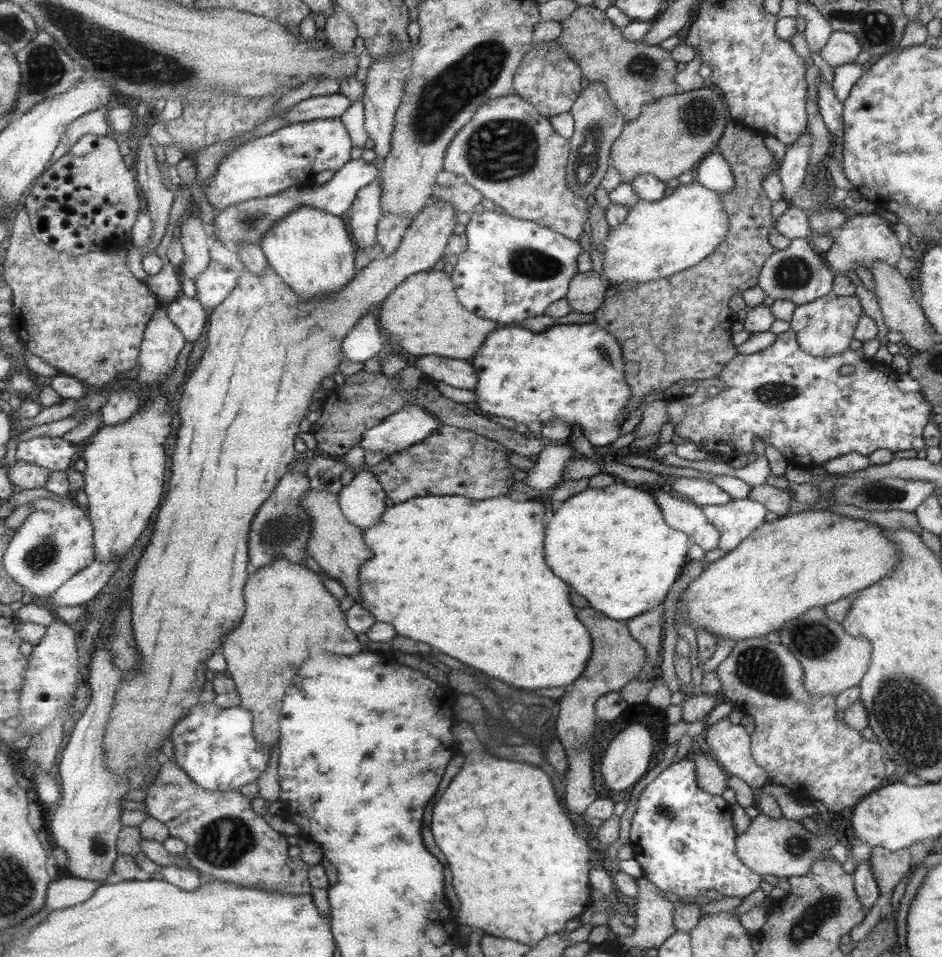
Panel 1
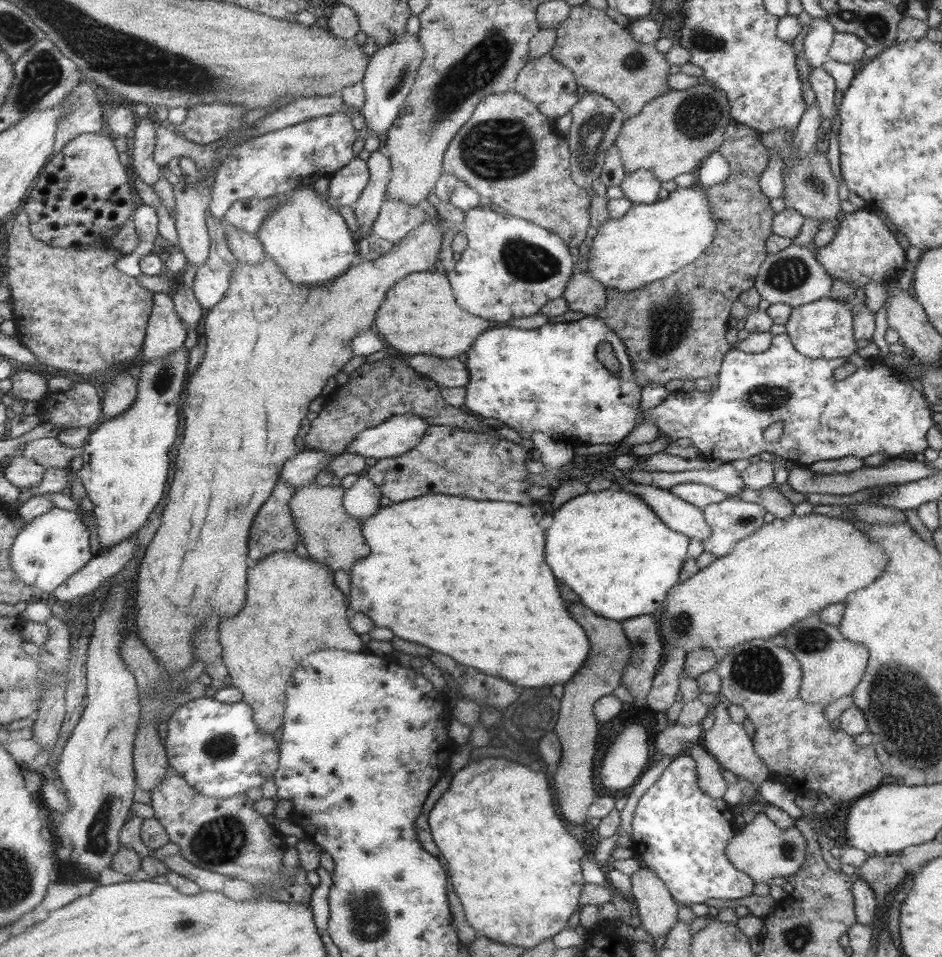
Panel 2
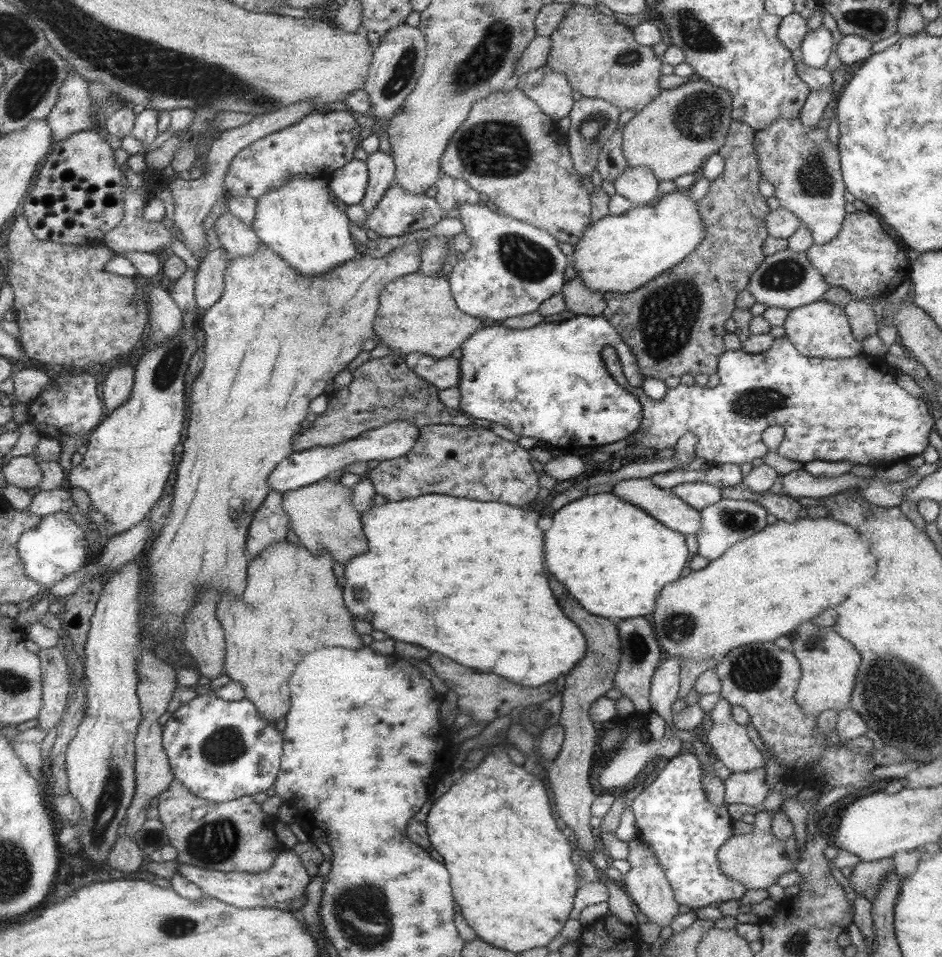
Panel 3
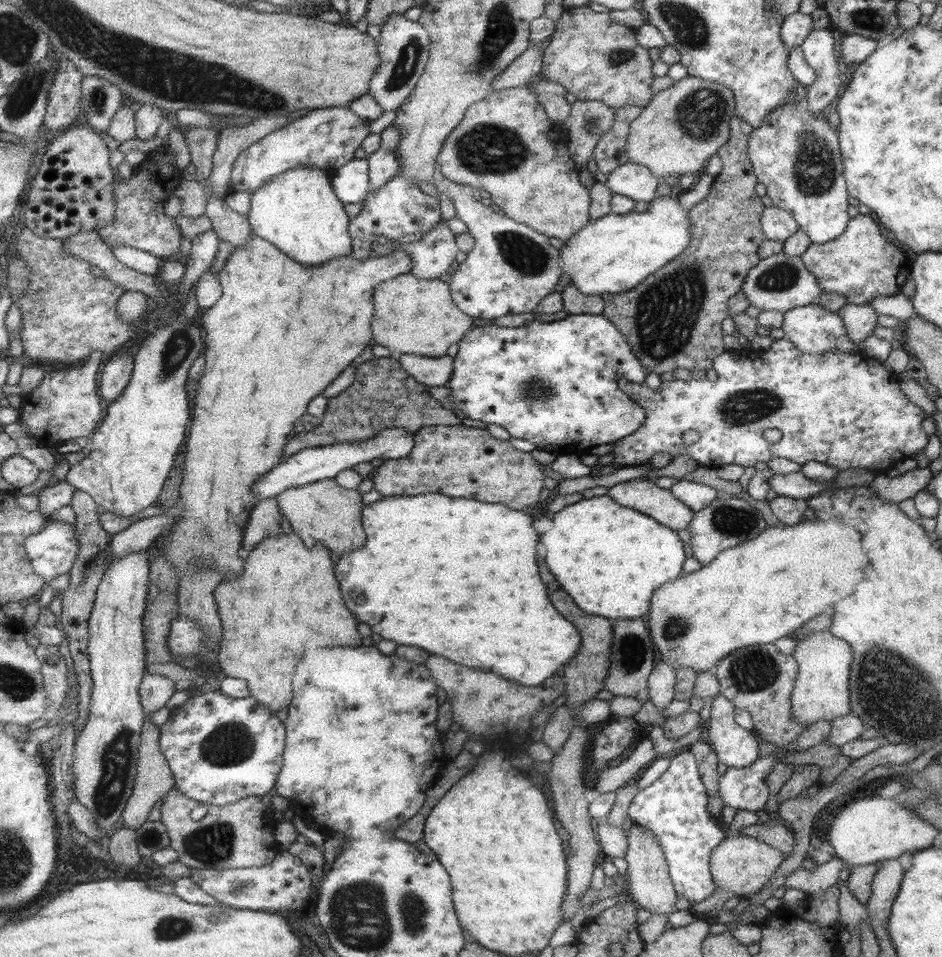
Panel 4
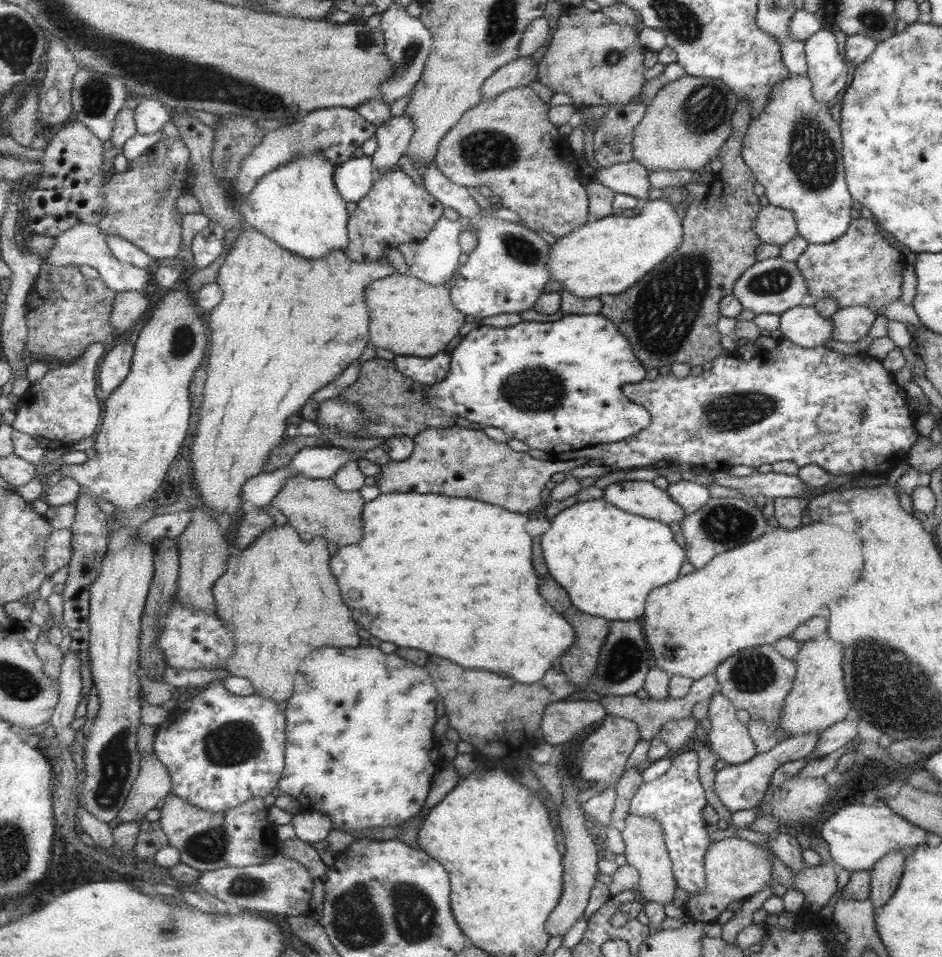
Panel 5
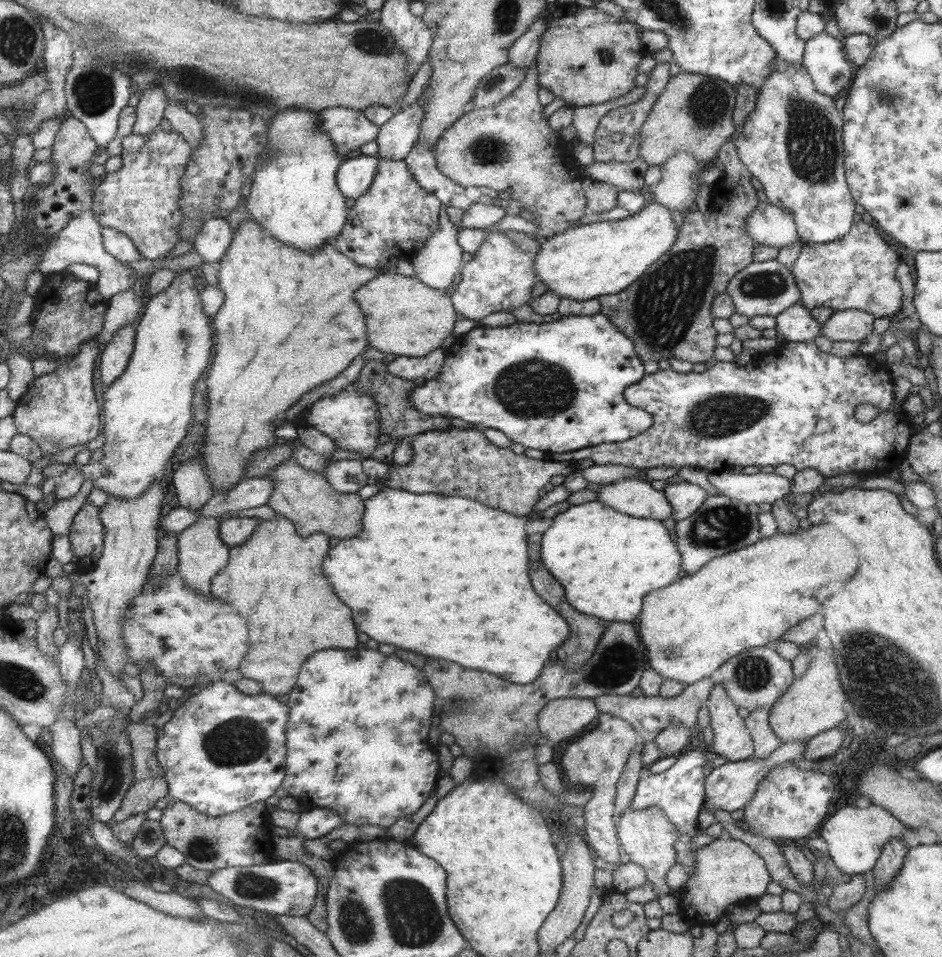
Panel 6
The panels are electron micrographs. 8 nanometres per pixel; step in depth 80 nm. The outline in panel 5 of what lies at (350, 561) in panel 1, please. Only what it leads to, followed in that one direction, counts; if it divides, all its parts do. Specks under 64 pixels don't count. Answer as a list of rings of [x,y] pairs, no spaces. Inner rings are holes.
[[[293,475],[285,481],[285,486],[273,499],[276,507],[294,529],[299,539],[309,542],[313,537],[328,539],[331,546],[339,547],[345,544],[355,544],[361,540],[363,526],[364,502],[358,491],[343,492],[339,490],[332,479],[305,478]]]

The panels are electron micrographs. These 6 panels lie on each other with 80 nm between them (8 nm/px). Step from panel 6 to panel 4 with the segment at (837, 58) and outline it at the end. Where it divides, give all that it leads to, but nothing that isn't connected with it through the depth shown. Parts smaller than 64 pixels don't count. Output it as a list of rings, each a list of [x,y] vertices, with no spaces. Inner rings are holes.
[[[813,29],[800,44],[806,63],[814,70],[815,80],[807,86],[808,110],[817,115],[844,87],[847,75],[840,75],[838,59],[833,56],[833,37],[824,29]]]

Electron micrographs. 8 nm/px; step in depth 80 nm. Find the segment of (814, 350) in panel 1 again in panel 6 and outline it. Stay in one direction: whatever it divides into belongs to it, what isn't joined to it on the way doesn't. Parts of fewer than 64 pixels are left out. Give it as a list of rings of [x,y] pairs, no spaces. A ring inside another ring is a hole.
[[[803,302],[785,308],[775,316],[775,331],[789,342],[813,342],[821,334],[821,325],[813,320]]]

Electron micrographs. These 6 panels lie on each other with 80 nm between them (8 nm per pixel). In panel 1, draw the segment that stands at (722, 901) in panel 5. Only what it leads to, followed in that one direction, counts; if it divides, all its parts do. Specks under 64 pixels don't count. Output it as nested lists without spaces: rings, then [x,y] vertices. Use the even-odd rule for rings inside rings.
[[[759,813],[751,819],[747,830],[737,835],[736,854],[749,870],[756,871],[762,879],[767,875],[778,878],[797,877],[807,873],[813,861],[821,860],[821,848],[829,848],[829,838],[829,830],[823,832],[823,840],[817,840],[817,836],[807,831],[799,821],[784,817],[769,818]]]

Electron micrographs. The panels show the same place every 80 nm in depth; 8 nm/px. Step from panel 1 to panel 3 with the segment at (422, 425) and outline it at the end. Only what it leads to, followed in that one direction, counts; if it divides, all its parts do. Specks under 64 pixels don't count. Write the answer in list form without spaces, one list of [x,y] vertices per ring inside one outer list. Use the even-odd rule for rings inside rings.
[[[404,418],[394,420],[373,430],[362,432],[355,438],[333,445],[316,446],[307,450],[295,451],[285,457],[285,460],[271,477],[268,478],[268,485],[271,490],[280,492],[301,489],[307,485],[313,485],[321,479],[325,479],[329,474],[337,473],[341,469],[351,465],[351,462],[369,462],[369,460],[391,460],[407,454],[412,446],[416,444],[419,429],[410,422],[405,422]]]

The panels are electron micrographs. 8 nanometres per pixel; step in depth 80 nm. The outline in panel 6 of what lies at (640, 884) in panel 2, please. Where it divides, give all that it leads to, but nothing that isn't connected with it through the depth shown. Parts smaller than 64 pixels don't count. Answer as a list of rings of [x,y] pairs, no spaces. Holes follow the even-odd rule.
[[[655,806],[643,810],[631,810],[629,807],[618,818],[616,831],[623,854],[627,855],[632,863],[643,868],[646,880],[651,882],[656,890],[656,898],[671,894],[664,880],[667,871],[676,861],[674,842],[680,838],[676,826]]]

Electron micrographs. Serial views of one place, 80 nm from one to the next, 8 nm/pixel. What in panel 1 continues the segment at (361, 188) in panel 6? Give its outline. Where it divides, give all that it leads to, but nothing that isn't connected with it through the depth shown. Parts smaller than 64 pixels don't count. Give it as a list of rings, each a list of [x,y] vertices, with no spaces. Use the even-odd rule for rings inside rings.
[[[361,157],[349,159],[340,169],[334,172],[329,182],[321,186],[311,184],[307,187],[291,187],[279,195],[238,203],[218,213],[213,225],[209,226],[208,229],[213,240],[219,239],[226,242],[225,244],[233,252],[237,252],[240,244],[261,246],[269,230],[273,230],[279,222],[283,222],[285,214],[291,214],[297,208],[303,208],[303,206],[316,207],[317,210],[323,210],[327,214],[341,216],[352,206],[360,188],[371,184],[377,174],[379,174],[379,170],[376,170],[372,163],[367,163]]]

